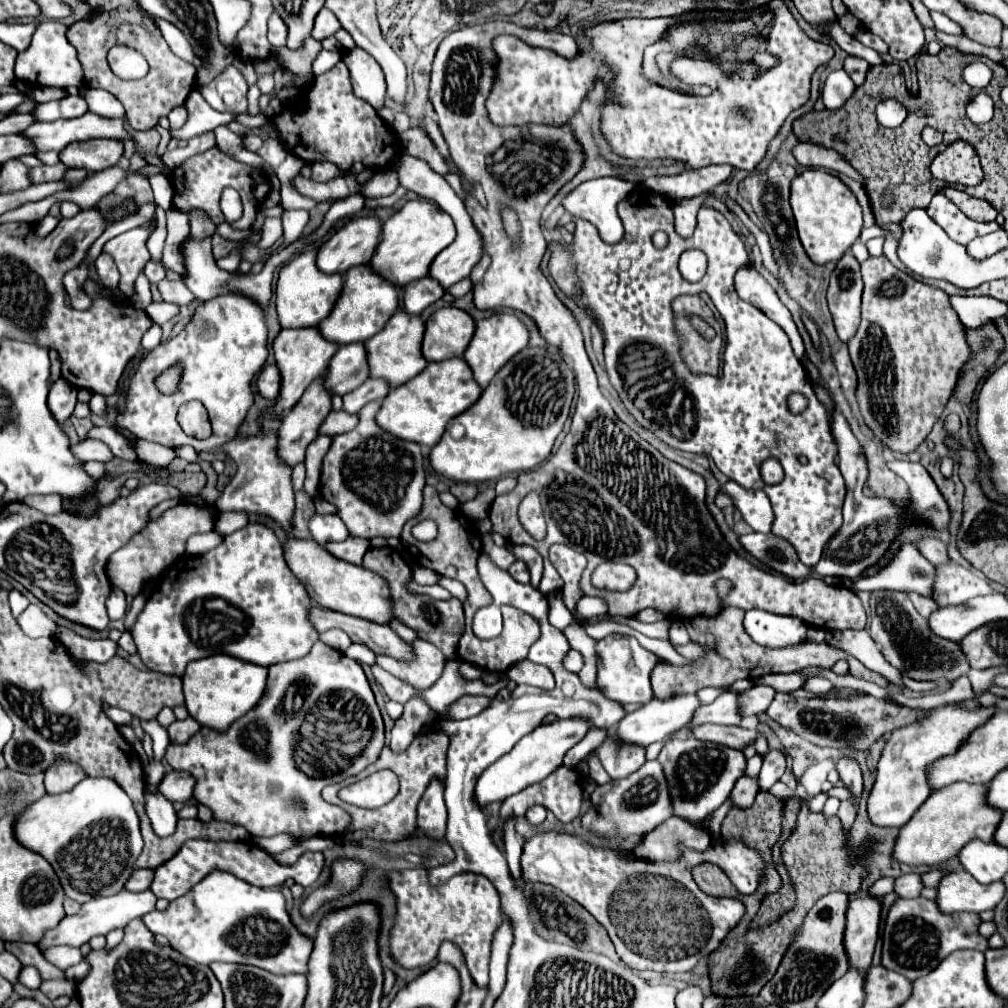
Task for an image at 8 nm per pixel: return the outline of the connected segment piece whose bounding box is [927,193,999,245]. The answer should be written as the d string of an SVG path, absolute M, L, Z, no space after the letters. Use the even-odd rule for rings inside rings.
M937 193L933 197L933 201L927 207L927 213L933 221L937 221L945 233L949 237L953 237L957 243L967 245L969 241L973 241L979 235L987 235L991 231L997 231L999 225L993 223L977 223L973 219L969 219L965 213L961 213L961 209L949 201L943 193Z

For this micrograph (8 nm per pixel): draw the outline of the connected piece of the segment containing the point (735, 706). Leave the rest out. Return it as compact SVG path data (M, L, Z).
M729 691L723 693L719 699L715 699L711 705L703 705L697 709L693 723L677 733L673 733L669 739L677 737L677 739L687 739L691 737L691 727L693 725L701 725L701 723L719 723L719 725L739 725L741 723L741 715L739 715L739 701L737 701L739 693L737 691Z

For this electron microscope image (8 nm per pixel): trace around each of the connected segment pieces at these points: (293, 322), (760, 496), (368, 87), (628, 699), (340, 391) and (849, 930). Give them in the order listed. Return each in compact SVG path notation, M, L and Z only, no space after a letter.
M317 249L303 251L295 255L291 261L287 261L277 279L275 295L277 295L277 313L279 313L279 323L283 329L287 327L315 327L319 325L333 309L337 297L341 295L343 289L343 275L341 273L323 273L319 267L315 267L317 259Z
M733 481L723 485L723 489L733 497L735 507L743 513L745 521L753 527L753 531L759 531L759 533L771 531L773 511L763 491L745 491Z
M363 49L347 51L343 57L349 73L353 91L365 99L375 111L385 107L385 77L379 63Z
M609 635L597 641L597 657L599 657L597 687L603 695L619 703L649 703L649 699L653 699L649 675L659 657L643 649L635 637Z
M353 343L353 347L339 347L333 355L325 385L335 395L345 395L357 389L369 377L369 363L365 363L365 345Z
M865 895L865 899L855 899L855 903L849 905L847 927L845 927L845 949L847 949L851 967L867 969L871 965L873 949L875 949L875 943L877 943L879 919L881 919L881 899L879 897Z

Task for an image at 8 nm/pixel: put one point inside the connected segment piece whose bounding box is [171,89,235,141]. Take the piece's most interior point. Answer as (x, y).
(202, 118)

